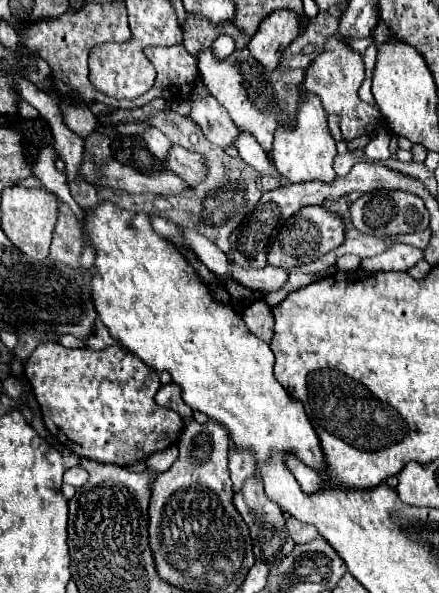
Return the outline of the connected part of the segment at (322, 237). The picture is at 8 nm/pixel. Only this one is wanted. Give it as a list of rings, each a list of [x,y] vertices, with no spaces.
[[[305,206],[297,214],[293,214],[293,218],[283,222],[267,254],[267,262],[271,266],[279,266],[285,270],[295,270],[303,264],[309,264],[327,254],[329,250],[341,246],[345,242],[345,228],[347,228],[345,220],[325,210],[325,206]]]

